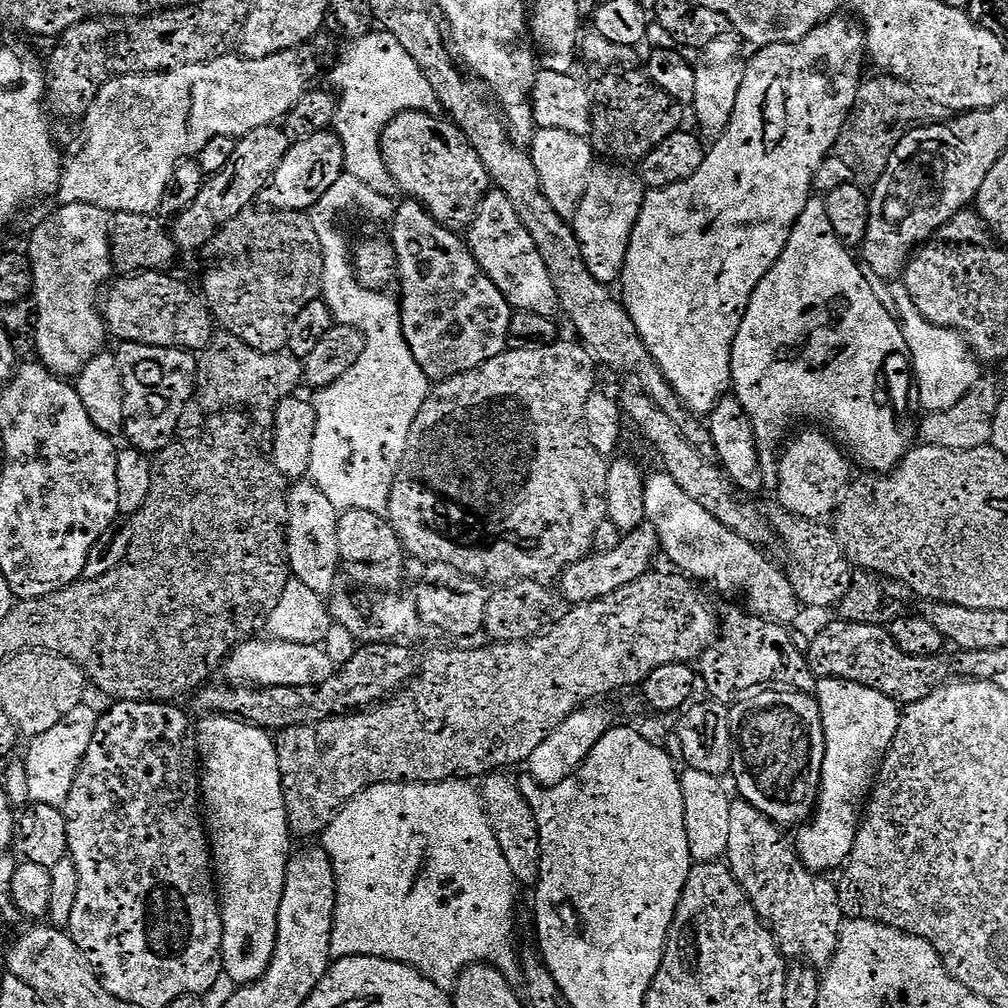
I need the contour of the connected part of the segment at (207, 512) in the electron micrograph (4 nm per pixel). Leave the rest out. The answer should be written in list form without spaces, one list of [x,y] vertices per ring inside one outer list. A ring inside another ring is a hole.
[[[229,410],[222,412],[211,417],[212,420],[204,428],[204,433],[201,436],[196,436],[193,440],[183,440],[183,438],[177,439],[175,442],[167,444],[161,452],[155,453],[154,459],[151,461],[152,465],[152,481],[150,482],[149,496],[145,500],[145,504],[135,515],[131,517],[132,529],[134,530],[134,542],[130,542],[130,554],[120,557],[120,564],[114,566],[114,570],[110,570],[110,574],[106,574],[102,578],[97,580],[85,580],[81,579],[79,582],[70,585],[69,588],[63,588],[58,590],[54,594],[49,596],[43,596],[37,600],[21,600],[20,605],[24,607],[24,614],[26,618],[18,620],[16,622],[16,646],[22,646],[25,650],[39,650],[42,647],[42,628],[46,628],[46,652],[53,652],[56,656],[69,660],[72,663],[76,663],[78,667],[84,671],[87,679],[90,681],[91,687],[94,689],[101,688],[106,695],[109,696],[109,701],[119,702],[122,700],[147,700],[149,702],[172,702],[177,698],[175,696],[184,696],[195,693],[201,686],[207,685],[208,680],[212,675],[217,675],[218,669],[227,660],[229,652],[233,652],[239,644],[245,644],[246,641],[253,639],[257,635],[256,632],[265,627],[268,623],[268,616],[278,606],[280,599],[282,598],[283,591],[286,590],[287,582],[290,579],[290,569],[288,566],[288,538],[286,535],[286,529],[288,527],[288,492],[286,491],[286,479],[278,469],[275,468],[273,462],[267,455],[264,456],[260,453],[260,448],[256,445],[256,436],[252,433],[252,420],[253,417],[244,410]]]

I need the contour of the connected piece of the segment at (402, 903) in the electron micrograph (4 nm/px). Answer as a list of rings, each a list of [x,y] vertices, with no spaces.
[[[464,778],[443,780],[437,784],[375,784],[367,790],[368,796],[358,794],[351,804],[345,804],[337,812],[332,824],[322,833],[322,848],[332,860],[337,882],[337,902],[335,928],[332,932],[331,955],[336,960],[351,956],[373,956],[397,960],[409,964],[421,972],[426,979],[434,982],[442,991],[451,993],[456,987],[456,977],[469,968],[471,964],[489,964],[497,968],[506,979],[513,982],[521,979],[520,956],[516,952],[516,891],[518,885],[514,870],[506,863],[506,854],[498,846],[498,838],[488,821],[486,805],[481,793],[471,788]]]

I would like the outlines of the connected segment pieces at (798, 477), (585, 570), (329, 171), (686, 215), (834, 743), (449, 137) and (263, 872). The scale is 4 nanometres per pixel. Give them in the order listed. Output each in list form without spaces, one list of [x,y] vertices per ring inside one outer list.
[[[820,430],[808,431],[812,432],[802,433],[792,445],[789,443],[779,453],[778,486],[774,492],[780,495],[779,507],[790,514],[803,520],[824,522],[840,507],[840,501],[850,483],[850,460],[831,436]]]
[[[641,526],[624,534],[618,546],[609,553],[589,554],[584,559],[574,562],[560,575],[558,581],[565,605],[589,604],[598,598],[614,594],[614,590],[622,590],[622,586],[630,586],[630,582],[638,582],[638,578],[653,571],[655,564],[652,563],[659,552],[660,540],[655,530],[651,526]]]
[[[335,131],[319,132],[305,140],[296,140],[282,160],[277,173],[263,190],[262,200],[277,212],[307,213],[330,190],[332,181],[345,175],[342,142]]]
[[[837,14],[831,16],[826,22],[822,22],[814,30],[810,30],[810,34],[806,34],[806,38],[798,42],[771,44],[760,48],[757,53],[753,60],[751,57],[747,61],[742,78],[742,90],[738,90],[738,102],[734,102],[734,114],[723,132],[715,137],[716,145],[705,151],[702,166],[698,166],[698,174],[694,174],[686,182],[658,188],[645,195],[644,205],[638,222],[634,226],[634,234],[630,238],[630,246],[624,263],[622,303],[628,309],[642,342],[650,350],[654,362],[658,362],[658,366],[664,371],[664,376],[678,394],[678,398],[684,403],[684,407],[692,415],[701,418],[710,415],[716,403],[723,396],[729,395],[732,386],[732,347],[734,338],[738,338],[738,326],[742,326],[746,306],[750,306],[750,298],[754,290],[758,290],[758,282],[762,282],[762,278],[770,274],[770,266],[774,266],[774,262],[782,258],[782,250],[786,250],[786,242],[790,242],[794,222],[798,222],[802,210],[806,210],[806,202],[813,195],[814,170],[818,170],[818,166],[822,166],[825,158],[835,149],[836,139],[840,136],[844,123],[852,113],[862,77],[865,75],[863,72],[864,60],[866,64],[866,37],[863,27],[855,19],[844,14]]]
[[[821,679],[817,683],[814,695],[816,703],[820,705],[824,727],[824,766],[820,779],[820,802],[812,819],[797,831],[801,831],[797,836],[794,836],[794,847],[800,855],[800,861],[810,871],[817,874],[832,874],[835,868],[843,869],[848,863],[848,857],[852,855],[856,836],[860,833],[862,813],[879,777],[880,766],[887,758],[894,738],[898,734],[902,708],[878,690],[844,680]]]
[[[430,112],[398,114],[386,126],[380,149],[397,189],[407,199],[419,202],[441,226],[460,234],[472,227],[490,181],[474,146],[451,120],[440,118]]]
[[[208,714],[203,717],[201,724],[195,725],[196,751],[198,753],[198,767],[200,769],[200,794],[202,797],[202,816],[206,821],[208,843],[212,850],[212,863],[214,865],[214,879],[218,885],[218,899],[220,901],[220,917],[222,918],[222,958],[224,959],[223,973],[229,975],[237,986],[252,985],[262,979],[267,968],[274,958],[275,944],[278,938],[279,907],[282,906],[283,890],[286,886],[287,868],[290,861],[288,854],[288,811],[284,801],[284,787],[282,786],[282,774],[280,763],[276,753],[275,739],[263,728],[255,728],[253,724],[247,724],[244,720],[235,720],[233,716],[221,716]]]

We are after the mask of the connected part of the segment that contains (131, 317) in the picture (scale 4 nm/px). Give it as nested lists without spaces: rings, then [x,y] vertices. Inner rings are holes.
[[[166,272],[123,275],[107,289],[104,317],[109,335],[119,343],[172,348],[194,354],[208,348],[216,324],[207,303],[182,281]],[[118,280],[118,281],[117,281]]]

